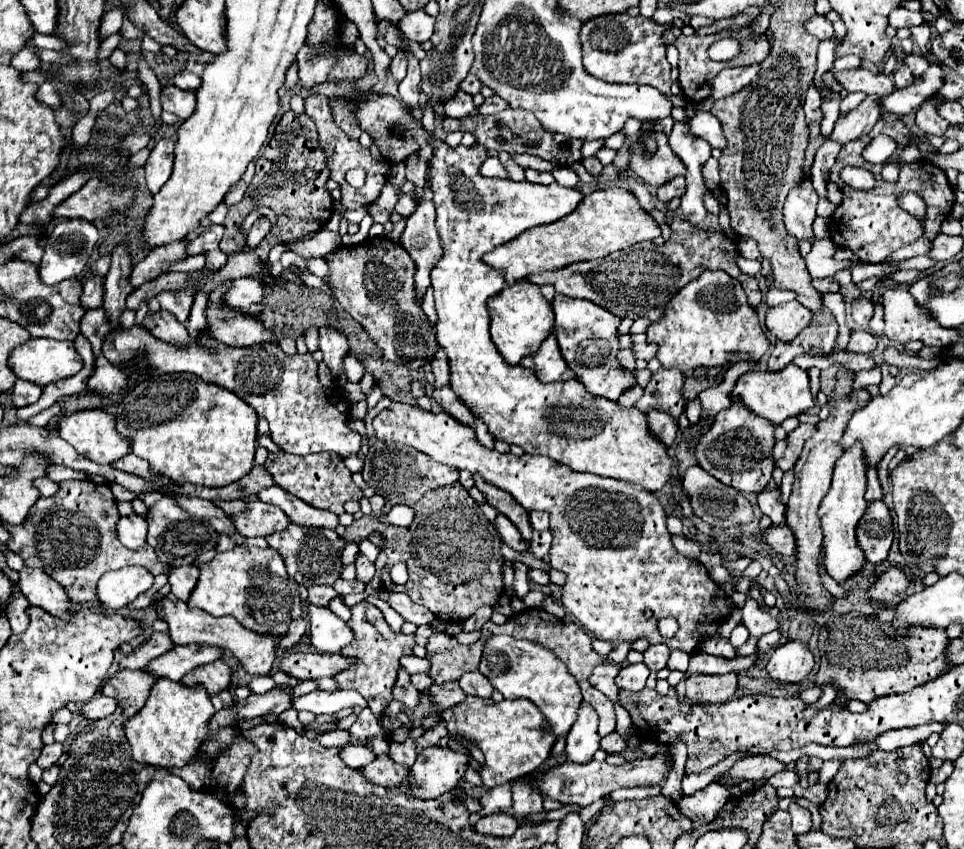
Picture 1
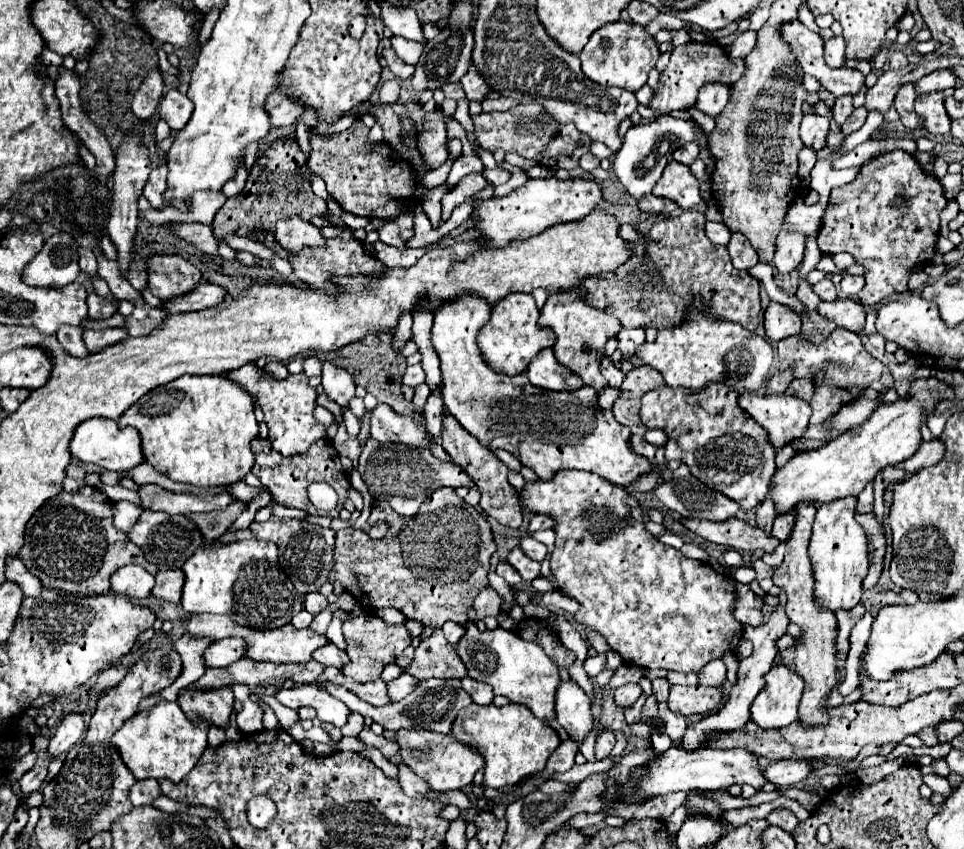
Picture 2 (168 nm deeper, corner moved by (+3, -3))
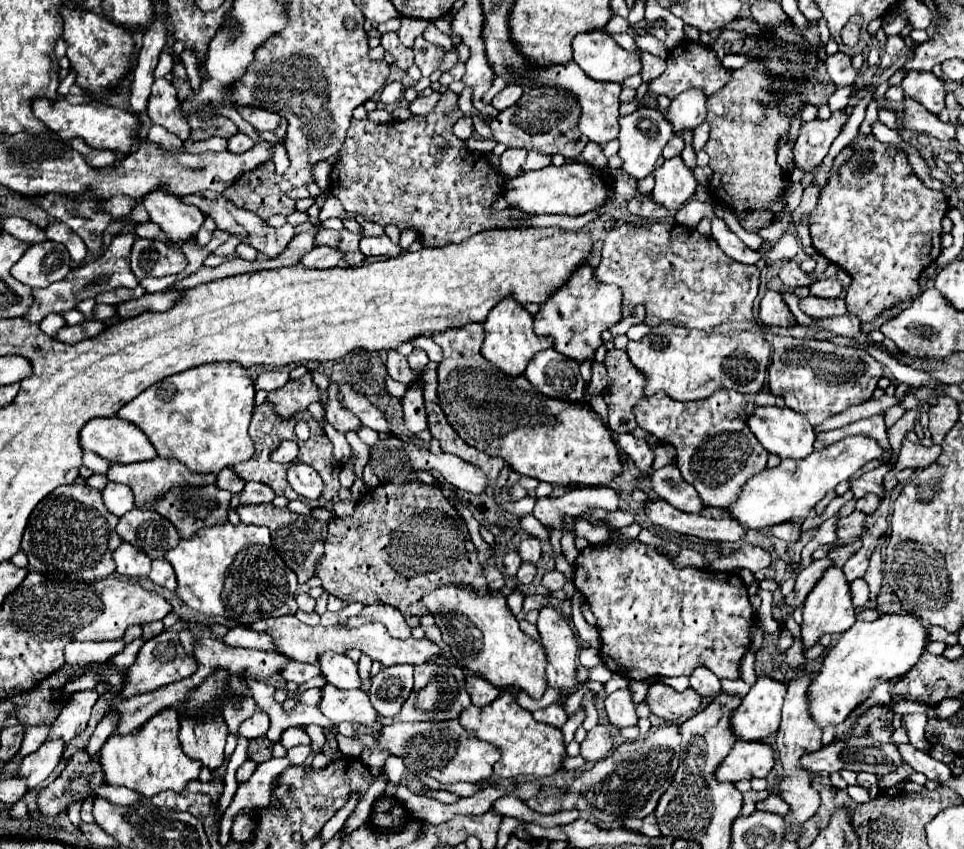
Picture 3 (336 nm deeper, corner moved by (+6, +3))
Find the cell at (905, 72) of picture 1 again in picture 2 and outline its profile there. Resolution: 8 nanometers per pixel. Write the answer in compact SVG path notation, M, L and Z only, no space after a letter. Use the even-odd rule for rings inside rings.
M903 85L897 95L895 95L895 109L901 117L901 123L907 127L907 129L923 129L921 121L917 119L915 115L915 109L913 109L913 101L915 101L917 93L913 89L913 85Z

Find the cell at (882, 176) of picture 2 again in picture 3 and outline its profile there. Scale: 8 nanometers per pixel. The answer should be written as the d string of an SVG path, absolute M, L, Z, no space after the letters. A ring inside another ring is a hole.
M862 135L854 139L854 147L856 153L840 169L840 173L826 183L820 201L812 211L810 237L814 249L820 255L842 267L852 277L852 283L846 293L848 309L856 313L860 321L872 321L880 311L920 293L919 277L924 267L916 267L924 265L922 261L928 262L926 266L931 263L934 247L932 243L940 243L940 221L948 211L948 203L942 193L928 189L914 175L912 165L908 163L908 155L904 151L892 145L878 143L874 137Z

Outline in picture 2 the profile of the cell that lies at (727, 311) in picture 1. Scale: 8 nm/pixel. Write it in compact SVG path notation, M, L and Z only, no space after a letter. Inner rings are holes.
M693 299L691 307L697 309L697 315L693 315L679 327L659 331L657 341L639 345L635 355L645 365L657 369L665 377L665 385L673 389L685 387L697 393L709 383L725 383L741 393L759 391L761 385L767 381L773 363L771 345L763 337L743 329L741 325L701 317L701 299Z

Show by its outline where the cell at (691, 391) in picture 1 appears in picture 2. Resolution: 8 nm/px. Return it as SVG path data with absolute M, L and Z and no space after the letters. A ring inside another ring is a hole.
M711 383L701 393L689 395L685 389L653 389L641 397L639 417L647 429L663 429L669 439L675 439L683 451L683 463L691 469L691 475L697 477L701 483L709 485L713 491L737 501L743 511L757 507L769 493L771 475L775 473L775 449L767 441L765 429L761 429L739 405L737 405L737 391L723 385Z

